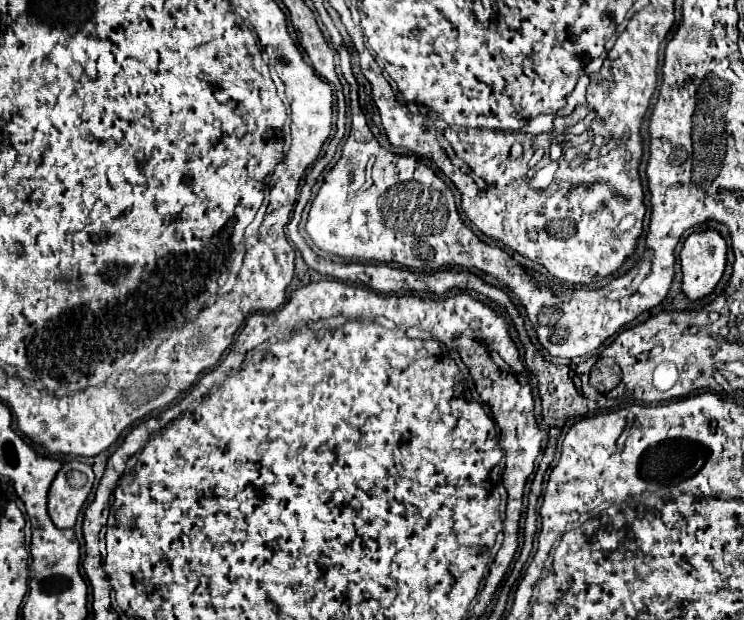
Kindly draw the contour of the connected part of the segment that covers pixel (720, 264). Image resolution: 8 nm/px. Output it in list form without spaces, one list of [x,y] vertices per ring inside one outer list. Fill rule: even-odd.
[[[700,230],[694,232],[686,238],[684,248],[680,252],[680,262],[682,262],[682,290],[688,300],[700,300],[708,294],[714,292],[716,284],[720,282],[726,266],[726,240],[716,232],[716,230]]]

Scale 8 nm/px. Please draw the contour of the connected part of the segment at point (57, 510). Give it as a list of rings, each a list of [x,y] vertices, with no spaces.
[[[70,460],[64,462],[48,492],[48,514],[58,528],[72,528],[80,508],[84,506],[94,482],[94,472],[88,464]]]

